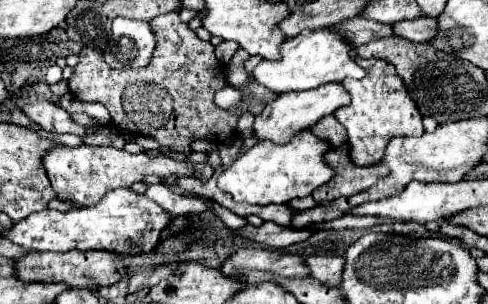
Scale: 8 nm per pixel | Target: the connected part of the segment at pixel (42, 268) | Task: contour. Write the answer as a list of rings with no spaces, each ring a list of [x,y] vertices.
[[[94,251],[94,253],[30,253],[24,259],[18,259],[18,271],[22,281],[42,281],[42,283],[66,283],[70,287],[102,287],[102,285],[114,285],[122,277],[118,273],[118,255],[110,251]]]

